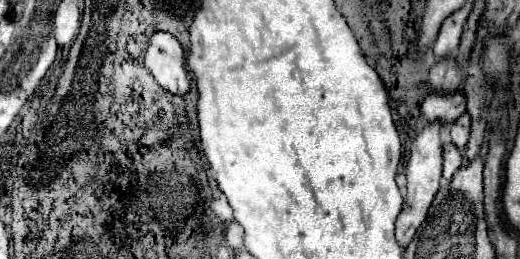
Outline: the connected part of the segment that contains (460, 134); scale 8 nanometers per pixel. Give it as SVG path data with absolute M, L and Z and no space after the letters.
M464 113L462 117L458 117L452 127L450 127L450 137L452 137L452 143L458 145L460 149L466 147L468 143L468 137L470 137L470 115Z

